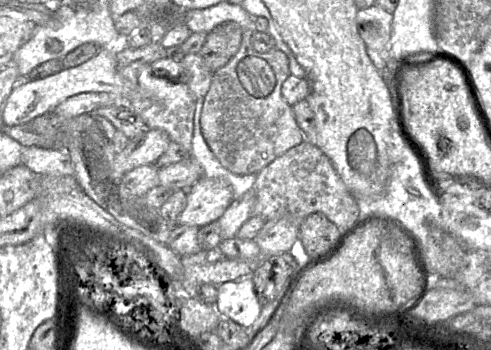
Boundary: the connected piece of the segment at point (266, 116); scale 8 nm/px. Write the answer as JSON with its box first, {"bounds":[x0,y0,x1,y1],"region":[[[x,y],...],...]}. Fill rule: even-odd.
{"bounds":[201,29,304,175],"region":[[[243,29],[237,53],[226,65],[213,73],[201,113],[201,130],[206,143],[221,165],[238,175],[258,174],[272,161],[304,141],[292,107],[284,100],[281,93],[283,82],[291,75],[288,57],[277,49],[267,53],[256,52],[251,44],[253,33]]]}

